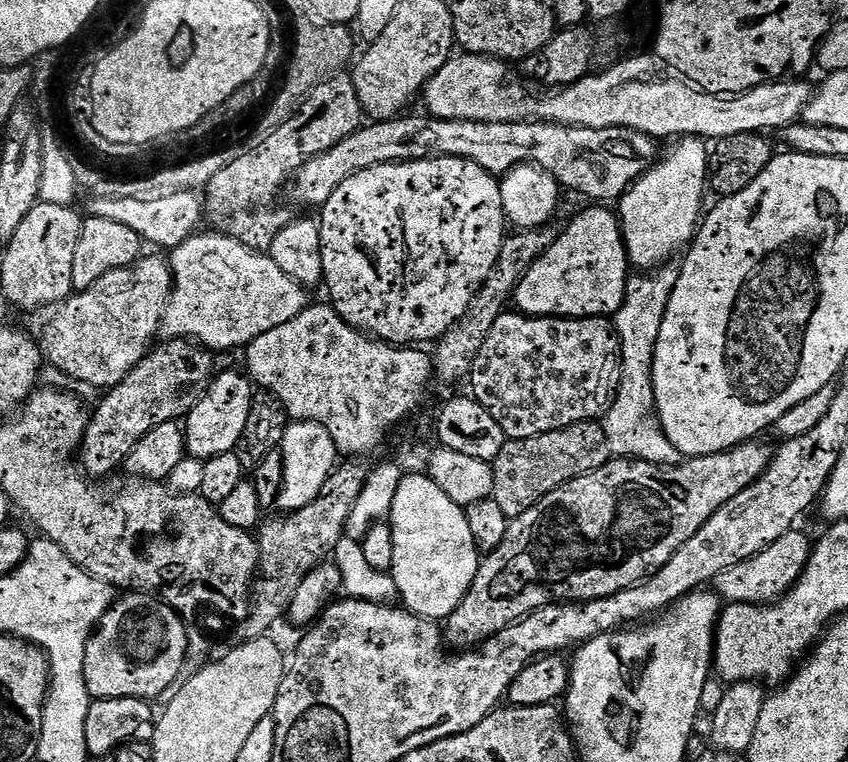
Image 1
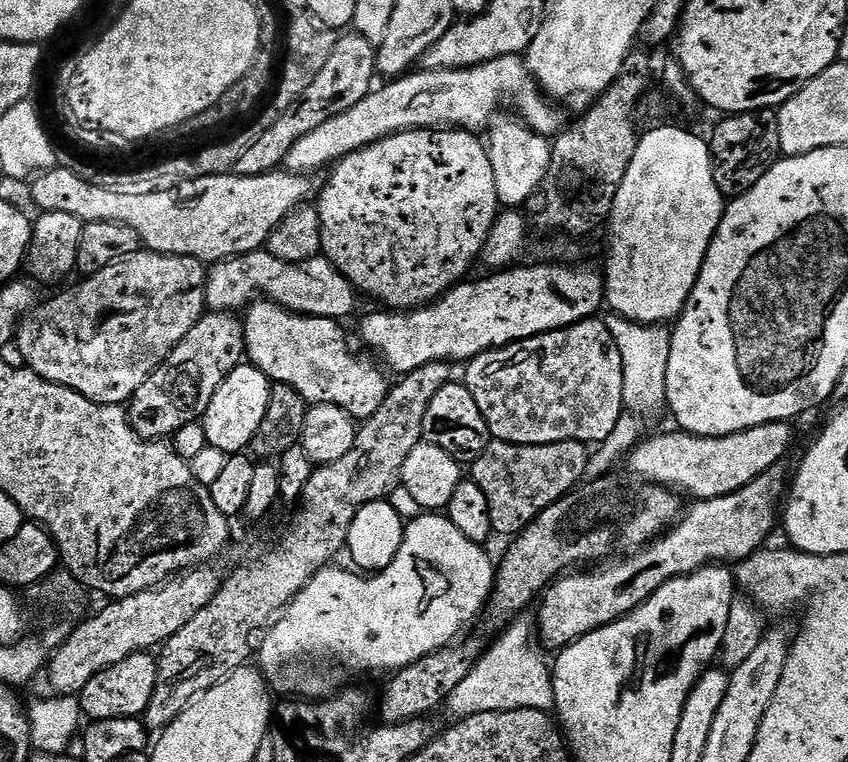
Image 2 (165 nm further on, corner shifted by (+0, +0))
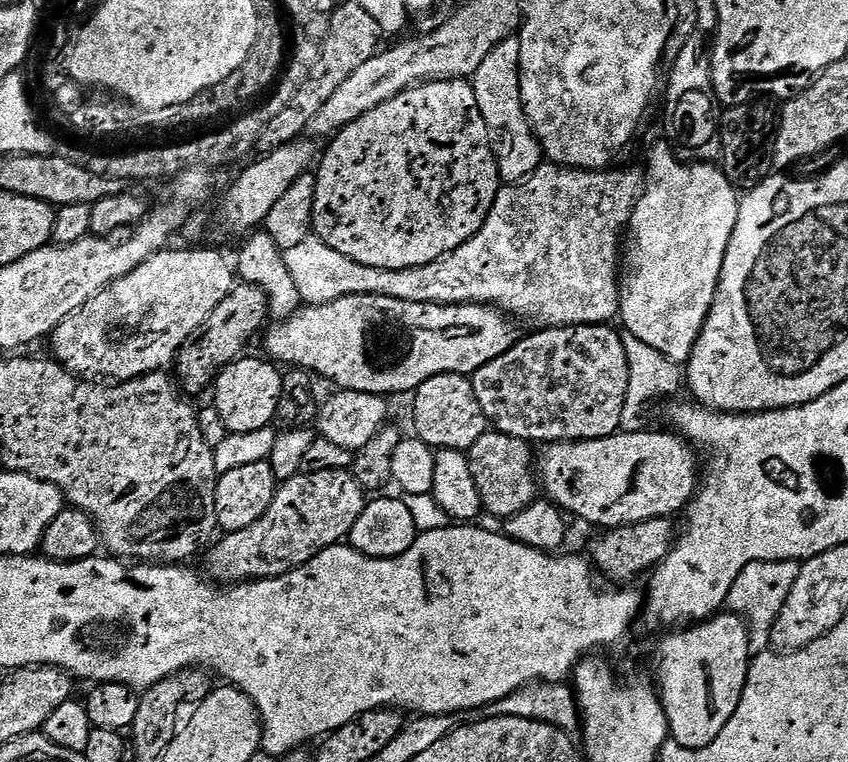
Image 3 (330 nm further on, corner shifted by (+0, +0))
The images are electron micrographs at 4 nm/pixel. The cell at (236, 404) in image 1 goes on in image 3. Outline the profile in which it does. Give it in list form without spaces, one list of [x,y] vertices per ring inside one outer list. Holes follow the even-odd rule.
[[[241,358],[228,365],[216,378],[214,407],[222,414],[229,433],[250,434],[269,427],[277,419],[276,411],[282,398],[284,376],[275,363]],[[268,363],[268,364],[267,364]],[[276,368],[277,369],[276,369]],[[273,420],[273,421],[272,421]]]

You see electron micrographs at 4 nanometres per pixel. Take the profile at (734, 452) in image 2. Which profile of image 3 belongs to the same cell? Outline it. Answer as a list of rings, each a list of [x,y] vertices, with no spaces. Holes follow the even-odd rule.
[[[643,430],[641,432],[619,431],[616,435],[607,436],[601,440],[578,440],[575,442],[561,442],[547,445],[547,447],[543,449],[544,457],[542,457],[541,460],[539,457],[538,460],[538,476],[542,481],[543,491],[544,488],[548,491],[548,493],[546,493],[547,499],[565,513],[571,514],[571,512],[573,512],[571,515],[575,517],[575,519],[584,520],[588,526],[595,526],[594,524],[597,524],[600,530],[627,528],[638,522],[672,518],[675,517],[675,512],[683,513],[688,505],[691,504],[692,497],[697,495],[698,485],[702,480],[702,468],[700,472],[700,464],[696,461],[697,449],[693,447],[689,441],[685,440],[683,436],[673,434],[671,431],[668,432],[650,432],[650,430]]]

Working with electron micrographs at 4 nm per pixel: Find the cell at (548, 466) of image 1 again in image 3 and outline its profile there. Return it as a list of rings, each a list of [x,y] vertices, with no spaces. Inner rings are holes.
[[[489,430],[474,442],[467,450],[470,462],[470,474],[474,474],[474,483],[478,486],[478,494],[482,494],[484,512],[490,516],[507,518],[526,510],[526,506],[535,504],[538,499],[538,472],[534,467],[534,456],[532,460],[533,445],[527,440],[519,440],[513,436],[507,436],[495,430]]]

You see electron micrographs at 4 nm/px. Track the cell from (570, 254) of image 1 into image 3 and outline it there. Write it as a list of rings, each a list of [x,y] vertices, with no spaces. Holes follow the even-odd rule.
[[[347,296],[346,298],[335,300],[330,304],[301,307],[295,314],[289,316],[287,320],[273,323],[266,332],[269,352],[267,355],[281,365],[292,364],[288,366],[307,370],[317,377],[319,377],[318,375],[325,376],[326,379],[333,380],[336,383],[335,387],[337,389],[350,392],[365,392],[366,394],[392,398],[395,392],[415,393],[416,389],[422,386],[422,382],[426,382],[430,378],[441,376],[442,374],[471,377],[473,372],[476,372],[482,366],[486,366],[486,362],[494,362],[494,358],[506,354],[506,350],[510,350],[516,345],[518,333],[516,333],[515,326],[517,327],[505,313],[489,304],[423,304],[422,302],[406,302],[405,300],[386,298],[385,296]]]

